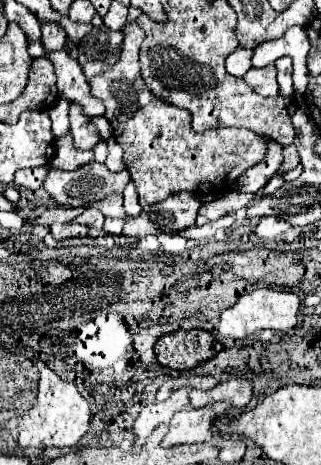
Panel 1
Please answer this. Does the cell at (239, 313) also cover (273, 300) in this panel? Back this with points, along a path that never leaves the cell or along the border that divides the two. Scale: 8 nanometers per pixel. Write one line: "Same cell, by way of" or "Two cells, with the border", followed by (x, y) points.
Same cell, by way of (256, 306)

